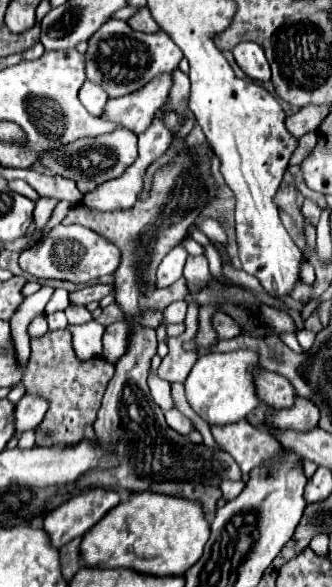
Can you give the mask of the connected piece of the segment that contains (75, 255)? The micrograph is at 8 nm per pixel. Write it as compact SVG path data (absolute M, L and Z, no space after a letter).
M54 226L42 240L20 254L18 260L20 268L34 278L56 278L56 280L70 280L74 284L86 284L106 274L114 274L120 264L120 250L108 238L96 234L84 226Z

